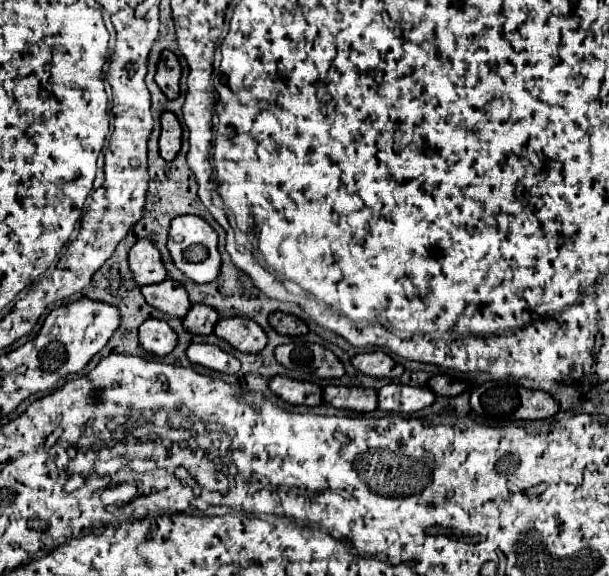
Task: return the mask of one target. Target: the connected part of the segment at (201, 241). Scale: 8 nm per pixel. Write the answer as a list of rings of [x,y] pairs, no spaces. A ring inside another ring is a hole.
[[[178,215],[170,223],[168,243],[166,243],[174,265],[194,283],[210,283],[218,277],[220,271],[220,253],[218,253],[218,235],[216,231],[196,215]]]

